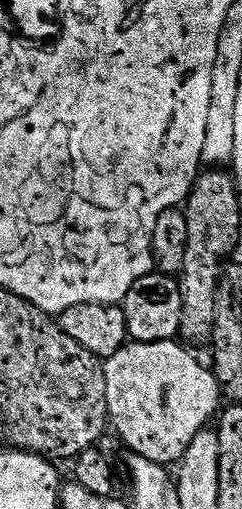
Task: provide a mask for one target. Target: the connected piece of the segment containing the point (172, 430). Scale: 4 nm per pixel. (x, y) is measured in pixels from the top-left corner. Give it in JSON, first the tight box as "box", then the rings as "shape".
{"box":[104,339,223,464],"shape":[[[171,339],[154,343],[129,341],[119,353],[104,360],[112,430],[117,430],[118,437],[130,447],[132,454],[147,457],[147,461],[180,464],[191,441],[222,410],[223,394],[214,372],[188,350],[192,351]]]}

